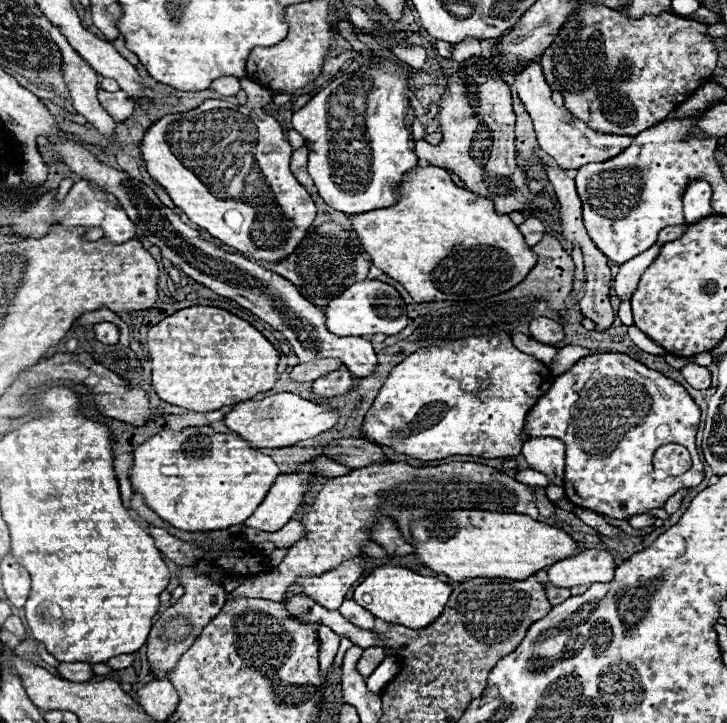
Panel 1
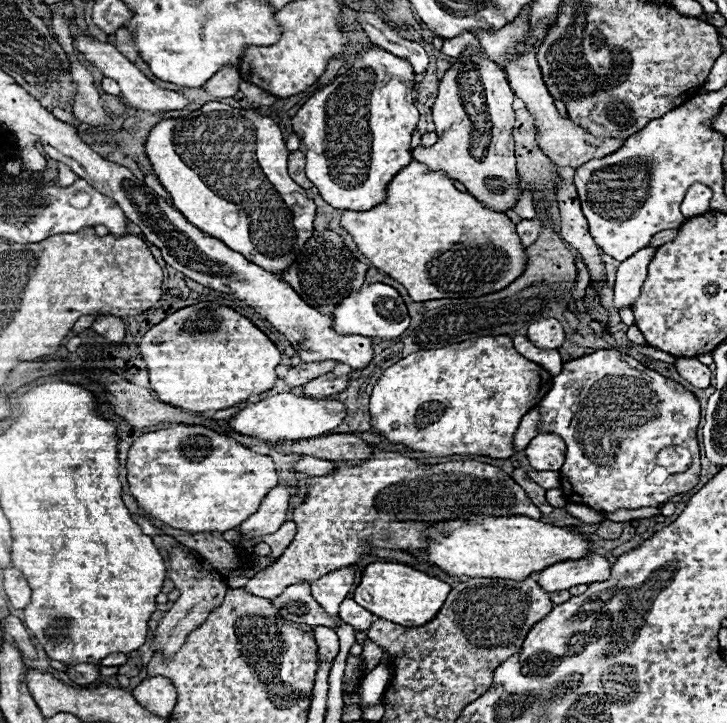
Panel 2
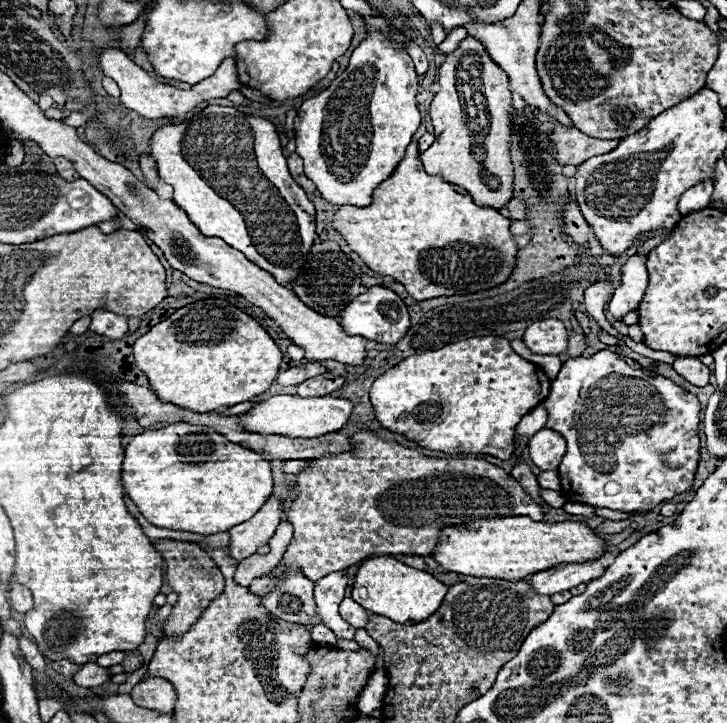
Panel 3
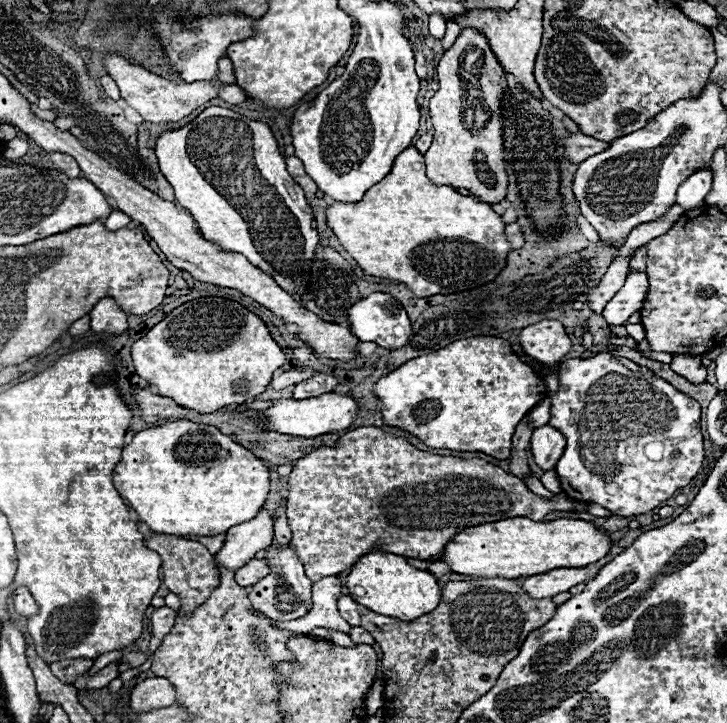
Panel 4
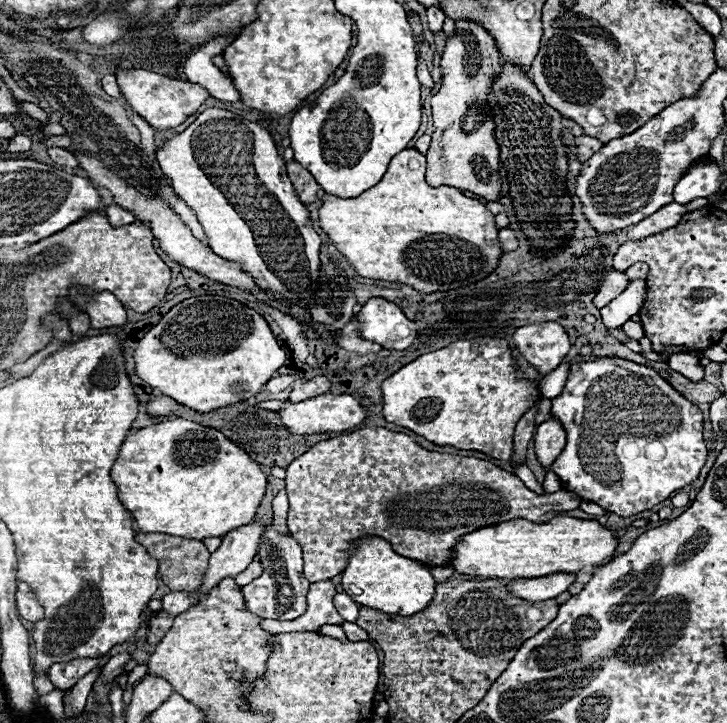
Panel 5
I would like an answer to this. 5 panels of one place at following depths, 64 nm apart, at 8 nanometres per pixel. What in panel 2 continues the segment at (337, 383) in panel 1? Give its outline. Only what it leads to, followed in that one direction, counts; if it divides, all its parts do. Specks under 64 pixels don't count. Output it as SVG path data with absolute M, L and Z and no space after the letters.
M322 374L308 384L304 384L304 396L334 396L348 388L348 376L336 378L334 374Z

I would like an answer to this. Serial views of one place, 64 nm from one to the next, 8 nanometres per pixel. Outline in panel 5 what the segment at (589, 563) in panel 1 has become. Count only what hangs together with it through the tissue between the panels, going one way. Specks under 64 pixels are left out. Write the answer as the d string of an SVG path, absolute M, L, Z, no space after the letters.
M566 572L554 576L542 576L542 578L526 578L526 580L518 578L508 582L508 592L526 602L542 602L566 592L574 580L576 574L566 574Z

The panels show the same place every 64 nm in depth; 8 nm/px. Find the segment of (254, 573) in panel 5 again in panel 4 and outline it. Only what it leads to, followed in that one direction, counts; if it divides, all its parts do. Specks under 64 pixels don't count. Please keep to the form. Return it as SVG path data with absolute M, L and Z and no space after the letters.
M252 558L246 566L242 566L238 572L236 572L236 582L240 586L250 586L254 582L258 582L262 576L266 576L268 572L268 564L266 560L256 560Z

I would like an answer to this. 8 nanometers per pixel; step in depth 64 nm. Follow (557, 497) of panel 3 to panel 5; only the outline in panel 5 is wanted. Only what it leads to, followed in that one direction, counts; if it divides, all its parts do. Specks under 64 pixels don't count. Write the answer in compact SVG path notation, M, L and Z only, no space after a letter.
M525 464L514 466L514 474L516 474L516 476L520 478L530 490L540 495L545 494L542 485L537 482L534 474Z

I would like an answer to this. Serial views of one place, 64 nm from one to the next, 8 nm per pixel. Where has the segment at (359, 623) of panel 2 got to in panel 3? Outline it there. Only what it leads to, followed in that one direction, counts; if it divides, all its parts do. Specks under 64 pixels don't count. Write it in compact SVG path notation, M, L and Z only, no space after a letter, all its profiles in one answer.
M344 598L340 602L340 616L354 628L364 628L368 614L370 614L368 610L364 610L360 604L354 604L354 600L350 598Z

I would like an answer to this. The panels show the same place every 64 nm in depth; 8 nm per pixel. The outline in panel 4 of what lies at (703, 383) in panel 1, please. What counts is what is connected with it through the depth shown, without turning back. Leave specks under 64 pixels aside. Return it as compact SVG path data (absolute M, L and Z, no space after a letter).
M676 354L670 362L670 368L690 380L692 384L702 384L706 382L706 366L702 366L700 356L690 356L690 354Z

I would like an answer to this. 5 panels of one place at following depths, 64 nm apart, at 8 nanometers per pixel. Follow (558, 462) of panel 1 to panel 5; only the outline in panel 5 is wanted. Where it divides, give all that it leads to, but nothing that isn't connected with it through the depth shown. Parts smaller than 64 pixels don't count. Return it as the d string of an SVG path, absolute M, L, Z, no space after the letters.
M550 418L538 426L534 436L534 448L540 464L546 464L546 468L550 468L550 464L556 460L564 444L566 444L566 432L556 418Z

